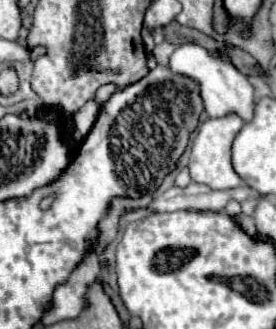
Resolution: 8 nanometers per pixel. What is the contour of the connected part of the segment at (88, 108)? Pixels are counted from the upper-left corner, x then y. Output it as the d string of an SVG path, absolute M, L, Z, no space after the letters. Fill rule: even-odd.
M89 99L75 115L73 115L73 125L75 125L75 131L79 135L87 135L87 131L91 129L91 125L95 123L97 119L97 113L99 113L99 105L95 103L95 99Z

